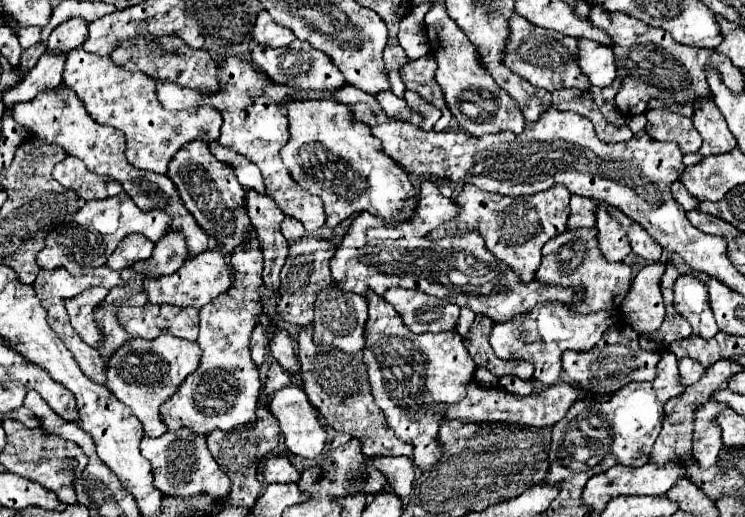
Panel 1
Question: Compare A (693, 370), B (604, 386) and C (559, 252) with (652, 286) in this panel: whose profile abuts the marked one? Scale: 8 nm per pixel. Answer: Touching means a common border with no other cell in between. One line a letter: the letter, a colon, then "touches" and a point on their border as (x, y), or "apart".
A: apart
B: touches (631, 326)
C: touches (626, 293)

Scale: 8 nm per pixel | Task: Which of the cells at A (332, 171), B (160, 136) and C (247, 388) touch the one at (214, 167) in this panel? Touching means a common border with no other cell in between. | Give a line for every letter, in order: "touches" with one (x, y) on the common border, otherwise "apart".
A: apart
B: touches (181, 148)
C: touches (237, 246)

